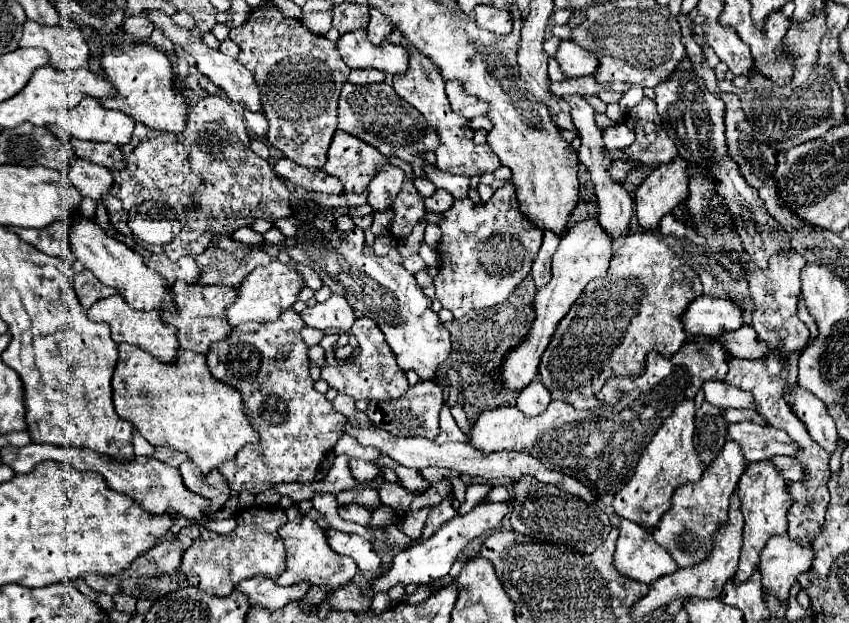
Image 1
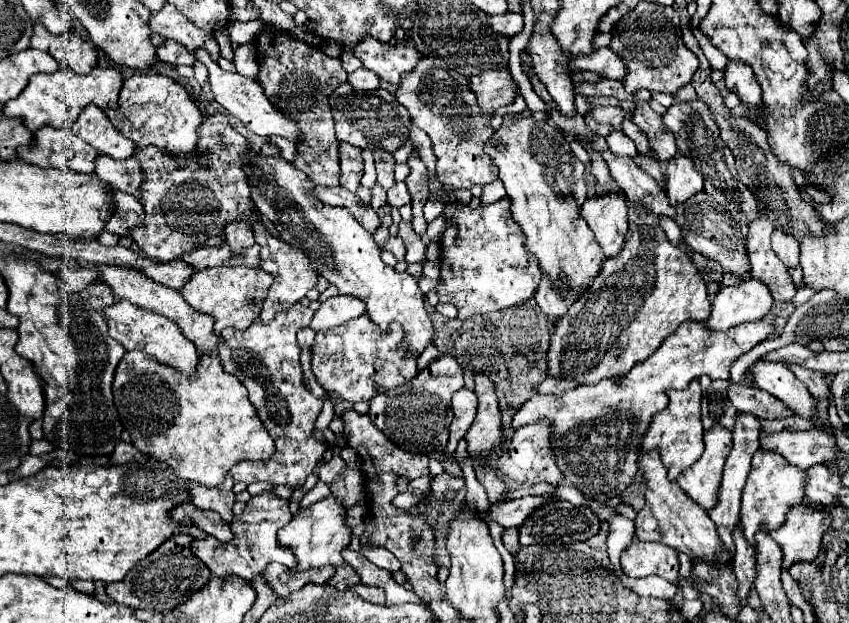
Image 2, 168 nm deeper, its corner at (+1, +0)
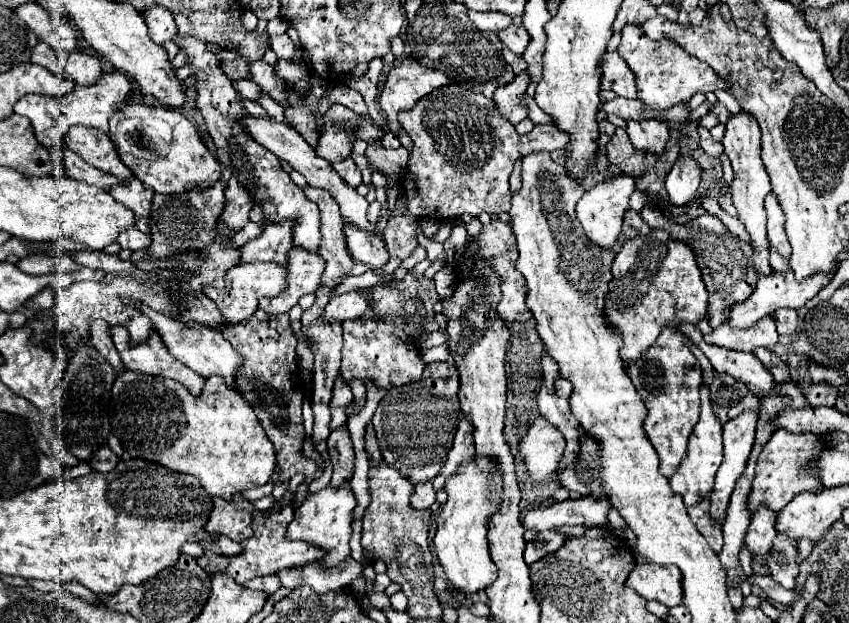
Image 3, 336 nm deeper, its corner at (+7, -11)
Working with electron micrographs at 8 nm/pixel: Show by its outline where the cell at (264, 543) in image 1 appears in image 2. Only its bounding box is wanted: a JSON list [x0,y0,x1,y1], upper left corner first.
[193,493,295,581]

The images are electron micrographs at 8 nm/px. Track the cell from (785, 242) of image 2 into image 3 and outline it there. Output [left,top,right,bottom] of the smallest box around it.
[765,194,791,260]

